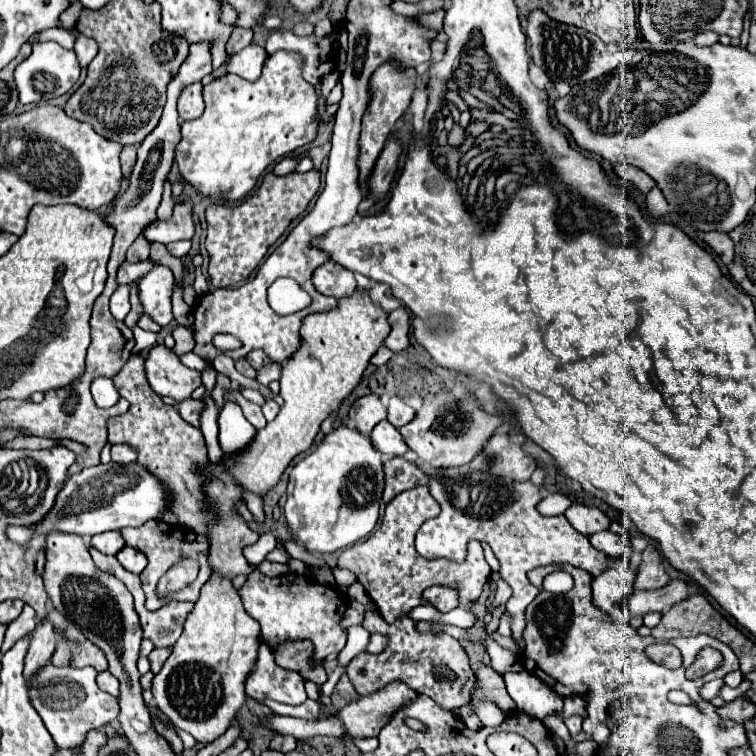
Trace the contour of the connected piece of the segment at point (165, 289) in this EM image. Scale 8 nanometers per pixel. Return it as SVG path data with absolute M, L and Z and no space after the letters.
M154 267L148 275L138 281L138 297L144 307L144 313L150 315L156 323L168 325L172 315L172 285L174 275L168 267Z

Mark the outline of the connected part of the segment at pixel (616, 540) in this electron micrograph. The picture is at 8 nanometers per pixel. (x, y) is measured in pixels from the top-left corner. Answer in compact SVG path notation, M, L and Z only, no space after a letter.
M600 531L598 535L590 537L590 543L598 549L598 551L604 551L606 555L610 557L626 557L630 559L630 539L628 537L622 537L622 535L616 535L614 531Z

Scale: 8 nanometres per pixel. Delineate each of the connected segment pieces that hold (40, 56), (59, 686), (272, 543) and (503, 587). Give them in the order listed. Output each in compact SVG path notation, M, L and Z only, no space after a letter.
M48 41L48 43L34 43L32 47L32 55L28 59L24 59L18 67L16 67L16 73L14 73L14 79L18 83L18 93L20 93L20 103L40 103L44 97L44 93L36 91L34 87L34 77L40 75L40 73L46 73L48 75L48 99L54 99L54 97L62 97L64 93L70 91L70 87L78 81L78 75L80 75L80 69L78 69L78 61L76 61L76 55L74 51L68 51L68 49L62 49L58 43L54 41Z
M48 663L28 685L32 705L36 707L38 715L42 715L54 743L62 749L78 747L90 729L100 729L106 723L114 723L120 713L118 699L106 695L106 691L96 685L96 675L98 673L94 667L54 667Z
M266 531L266 533L260 535L260 539L258 539L254 545L246 547L244 555L246 555L248 563L256 567L256 565L260 565L260 563L266 559L266 555L268 555L274 547L276 547L276 539L274 539L272 531Z
M494 573L494 575L492 575L492 581L496 581L496 585L498 585L494 605L502 605L502 603L506 603L506 601L510 599L510 595L512 595L510 587L508 587L508 585L506 585L506 583L500 579L500 575L498 575L498 573Z

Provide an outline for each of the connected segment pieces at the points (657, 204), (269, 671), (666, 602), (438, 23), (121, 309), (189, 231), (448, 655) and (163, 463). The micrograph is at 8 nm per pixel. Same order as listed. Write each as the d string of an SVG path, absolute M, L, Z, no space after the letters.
M654 187L648 197L646 197L646 207L648 211L654 215L654 217L660 217L660 215L666 215L668 213L668 203L662 195L662 191L658 187Z
M264 643L258 651L258 667L246 681L246 693L258 701L274 699L286 705L302 705L308 699L300 673L278 667L274 653Z
M674 579L662 589L654 591L634 591L624 607L628 615L646 615L648 611L668 611L678 601L686 599L690 591L690 583L686 579Z
M436 9L430 13L420 13L414 19L418 19L418 23L426 29L434 29L434 31L442 31L442 19L444 19L444 9Z
M132 281L128 285L118 285L118 289L114 291L114 295L110 299L110 311L118 321L122 321L130 311L130 289L134 285L136 285L136 281Z
M176 203L174 215L168 221L158 221L146 229L148 241L158 243L172 243L180 239L192 239L194 235L194 221L192 221L192 205L190 203Z
M366 609L362 627L366 631L370 631L372 635L378 633L378 635L386 637L386 647L382 653L376 653L376 655L360 653L348 665L346 673L360 695L372 695L378 689L382 689L394 681L401 681L418 693L432 697L446 711L462 707L470 701L472 689L476 685L476 675L470 669L466 651L462 649L462 645L456 639L452 639L450 635L444 635L444 633L442 635L416 633L414 621L408 615L402 615L402 619L398 619L396 623L390 625L378 613L370 611L370 609Z
M132 357L122 371L114 377L114 385L120 397L130 401L130 409L124 415L118 415L108 421L108 443L124 443L130 445L138 453L138 465L142 463L160 483L166 487L170 495L170 509L180 519L180 525L194 533L206 531L208 521L208 503L202 495L202 479L194 473L196 463L206 463L206 441L200 429L190 427L176 411L176 407L166 405L150 387L146 379L142 357Z

